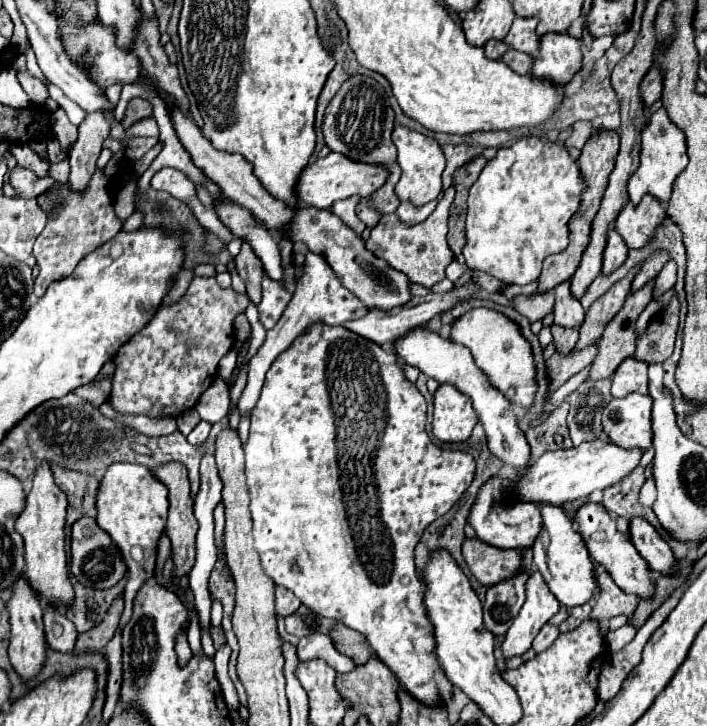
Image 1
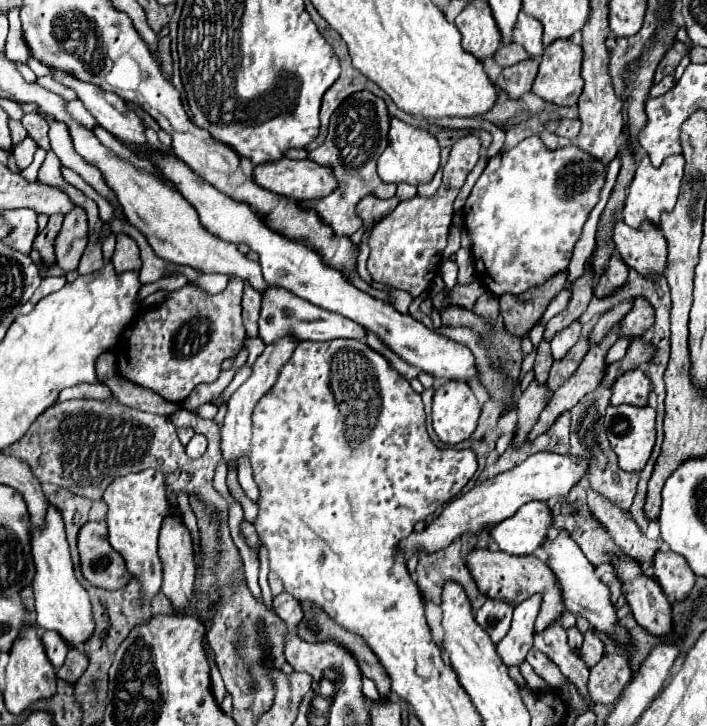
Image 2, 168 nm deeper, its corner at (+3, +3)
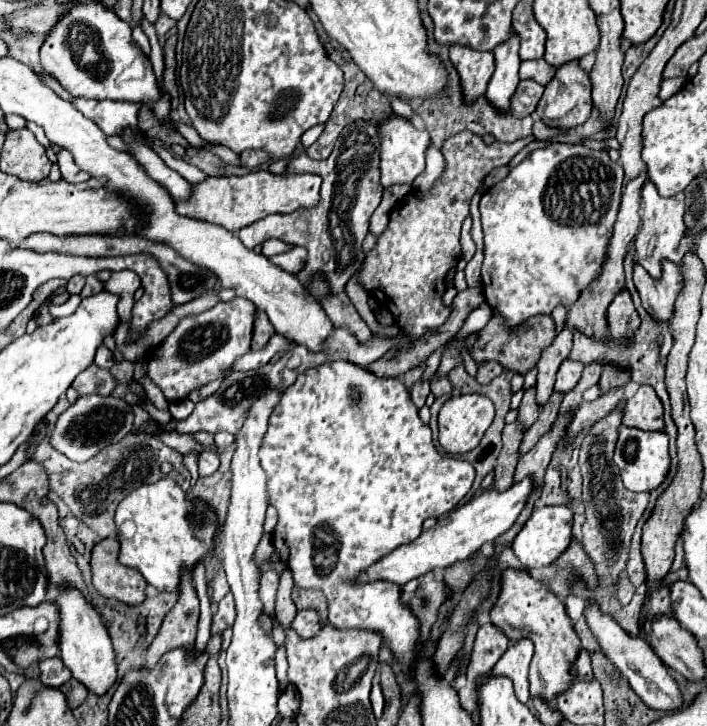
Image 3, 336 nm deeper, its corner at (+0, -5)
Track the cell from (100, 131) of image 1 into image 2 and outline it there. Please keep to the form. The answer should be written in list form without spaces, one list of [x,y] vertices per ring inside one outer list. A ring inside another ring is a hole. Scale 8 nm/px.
[[[81,207],[65,215],[63,227],[55,239],[57,265],[63,271],[77,271],[79,259],[87,245],[87,215]]]

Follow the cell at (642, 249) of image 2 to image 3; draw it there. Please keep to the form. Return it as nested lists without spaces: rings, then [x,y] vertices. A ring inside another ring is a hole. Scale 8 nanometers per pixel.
[[[634,263],[634,285],[640,293],[642,307],[656,319],[666,321],[674,313],[674,301],[682,287],[682,275],[674,263],[662,263],[662,279],[650,279],[646,269]]]

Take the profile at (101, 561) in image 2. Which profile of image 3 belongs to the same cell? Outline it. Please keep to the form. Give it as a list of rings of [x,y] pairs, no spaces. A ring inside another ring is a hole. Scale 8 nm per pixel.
[[[102,539],[94,545],[90,567],[94,589],[108,599],[118,599],[126,605],[138,605],[144,601],[146,581],[134,569],[118,563],[118,541]]]

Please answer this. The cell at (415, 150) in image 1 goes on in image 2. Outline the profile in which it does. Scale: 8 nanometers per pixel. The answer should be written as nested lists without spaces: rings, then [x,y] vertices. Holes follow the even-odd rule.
[[[393,117],[391,119],[391,129],[389,129],[389,145],[379,157],[379,177],[387,183],[429,183],[439,169],[439,143],[437,139],[427,133],[425,129],[413,127],[403,123],[401,119]]]

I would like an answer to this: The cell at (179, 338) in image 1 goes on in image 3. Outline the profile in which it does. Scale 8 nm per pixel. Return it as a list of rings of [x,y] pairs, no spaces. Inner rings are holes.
[[[234,297],[232,301],[218,303],[200,315],[182,317],[176,329],[152,351],[146,369],[148,379],[160,387],[168,401],[186,399],[192,391],[220,379],[222,371],[226,371],[234,359],[250,351],[254,313],[254,303]]]

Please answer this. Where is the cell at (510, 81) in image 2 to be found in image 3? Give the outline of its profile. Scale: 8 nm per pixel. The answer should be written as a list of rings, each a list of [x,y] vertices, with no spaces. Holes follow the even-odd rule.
[[[522,79],[512,95],[512,103],[510,103],[510,115],[522,119],[526,115],[530,115],[536,109],[536,103],[540,101],[544,93],[544,87],[538,85],[532,79]]]

